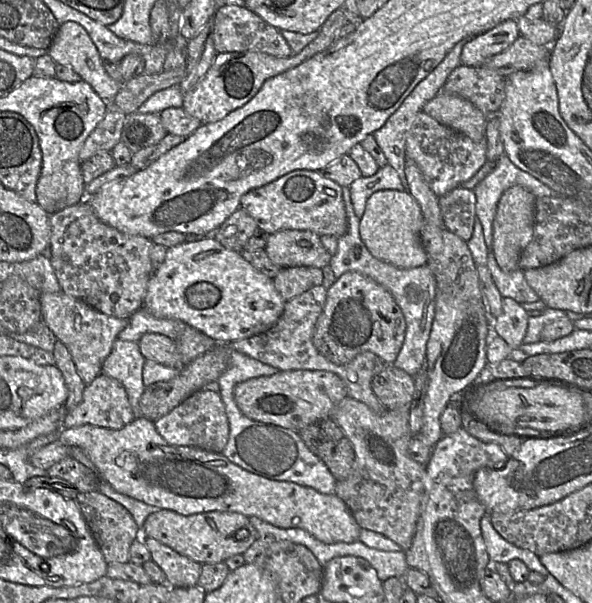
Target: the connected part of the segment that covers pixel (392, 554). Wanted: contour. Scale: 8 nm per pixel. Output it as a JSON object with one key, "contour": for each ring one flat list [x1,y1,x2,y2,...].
{"contour":[[253,516,249,517,252,526,258,532,259,537,272,537,279,541,289,541,295,544,300,544,308,548,316,559,319,561,322,567,325,567,332,559,343,556,355,556,361,557,367,560,370,565,376,570,378,578,381,582,390,577,402,578,404,573,408,570,409,566,406,562,405,551,401,551,402,548,391,539,375,531,361,529,359,534,359,541,351,543,324,543,309,532,301,528,283,529,276,527,268,522,261,520,260,518]]}

